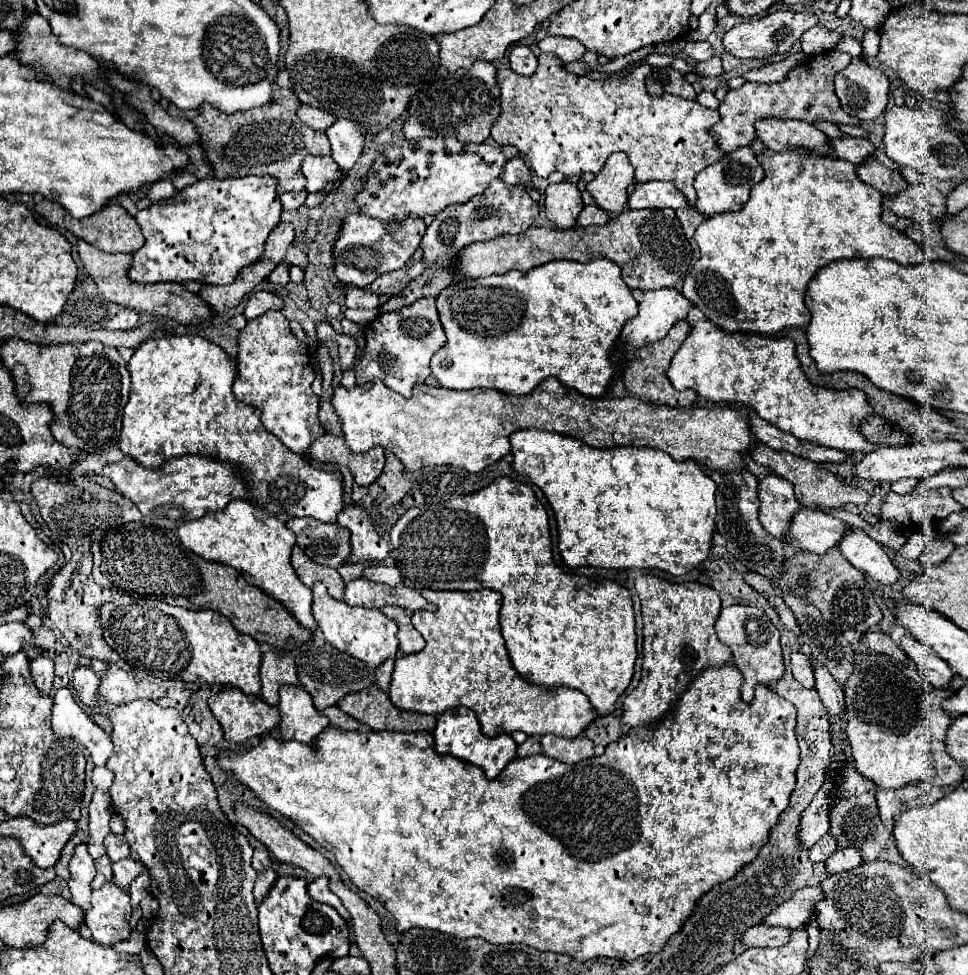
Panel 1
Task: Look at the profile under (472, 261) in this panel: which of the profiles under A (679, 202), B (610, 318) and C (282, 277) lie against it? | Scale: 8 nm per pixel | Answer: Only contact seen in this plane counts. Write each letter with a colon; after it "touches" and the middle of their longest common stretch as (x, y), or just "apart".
A: touches (653, 207)
B: touches (554, 260)
C: apart

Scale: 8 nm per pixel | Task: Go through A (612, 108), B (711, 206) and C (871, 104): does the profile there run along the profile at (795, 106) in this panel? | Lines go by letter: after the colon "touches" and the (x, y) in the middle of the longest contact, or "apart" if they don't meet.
A: touches (712, 136)
B: touches (735, 149)
C: touches (837, 95)

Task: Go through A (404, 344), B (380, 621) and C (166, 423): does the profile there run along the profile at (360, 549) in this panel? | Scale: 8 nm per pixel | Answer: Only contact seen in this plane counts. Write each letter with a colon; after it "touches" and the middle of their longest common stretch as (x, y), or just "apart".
A: apart
B: apart
C: touches (339, 512)

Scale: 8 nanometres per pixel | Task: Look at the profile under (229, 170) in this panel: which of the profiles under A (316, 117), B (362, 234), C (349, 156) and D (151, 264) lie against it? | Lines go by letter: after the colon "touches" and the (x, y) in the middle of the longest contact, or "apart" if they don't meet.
A: touches (305, 122)
B: apart
C: touches (329, 142)
D: touches (254, 175)

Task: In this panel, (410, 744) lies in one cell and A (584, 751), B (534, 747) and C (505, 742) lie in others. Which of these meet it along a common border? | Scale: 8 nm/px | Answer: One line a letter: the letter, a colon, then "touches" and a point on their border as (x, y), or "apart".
A: touches (566, 762)
B: touches (529, 755)
C: touches (468, 760)

